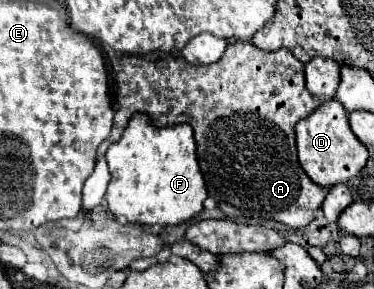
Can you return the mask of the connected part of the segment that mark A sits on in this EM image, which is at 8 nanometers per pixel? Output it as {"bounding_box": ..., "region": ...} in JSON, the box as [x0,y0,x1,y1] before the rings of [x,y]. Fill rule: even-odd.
{"bounding_box":[98,40,328,228],"region":[[[232,40],[224,56],[214,64],[190,64],[180,54],[168,54],[160,60],[144,60],[140,56],[122,56],[116,74],[118,96],[114,110],[114,126],[110,136],[98,146],[98,154],[106,154],[108,146],[118,142],[134,112],[150,116],[152,124],[164,128],[172,124],[190,124],[196,140],[196,156],[206,180],[208,196],[212,196],[228,218],[252,216],[276,220],[290,228],[304,228],[314,220],[314,212],[322,206],[328,190],[314,184],[300,168],[296,158],[294,126],[312,114],[322,100],[306,90],[304,64],[290,50],[266,52],[244,40]]]}

